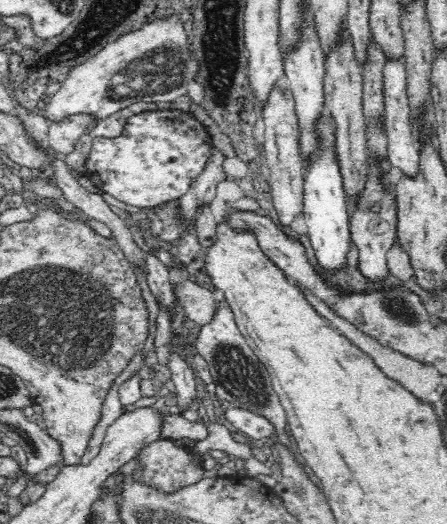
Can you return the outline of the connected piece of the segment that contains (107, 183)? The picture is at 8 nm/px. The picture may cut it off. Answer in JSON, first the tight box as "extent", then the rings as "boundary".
{"extent":[85,109,218,210],"boundary":[[[149,109],[141,114],[135,114],[125,122],[121,136],[118,138],[99,136],[92,139],[92,144],[92,151],[85,164],[85,175],[113,203],[127,203],[137,210],[177,201],[186,195],[194,180],[207,170],[218,155],[205,126],[190,111],[183,112],[183,110]]]}

